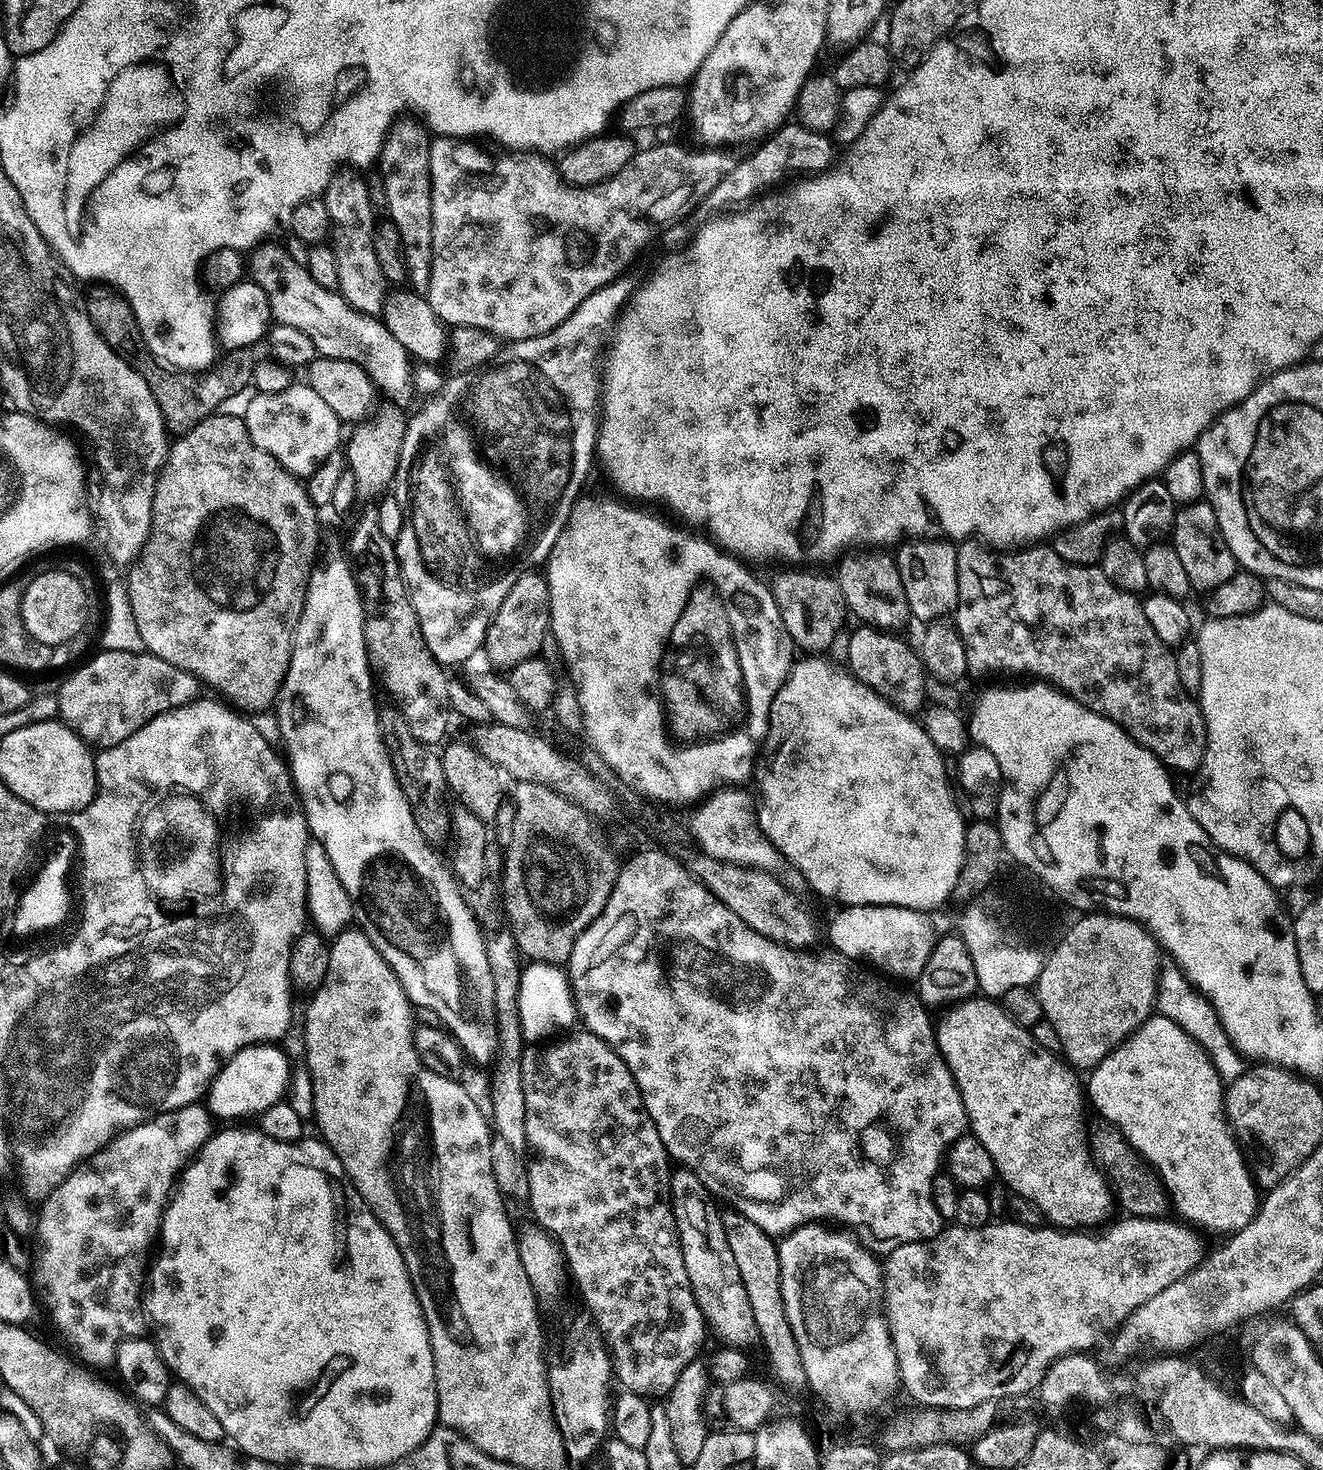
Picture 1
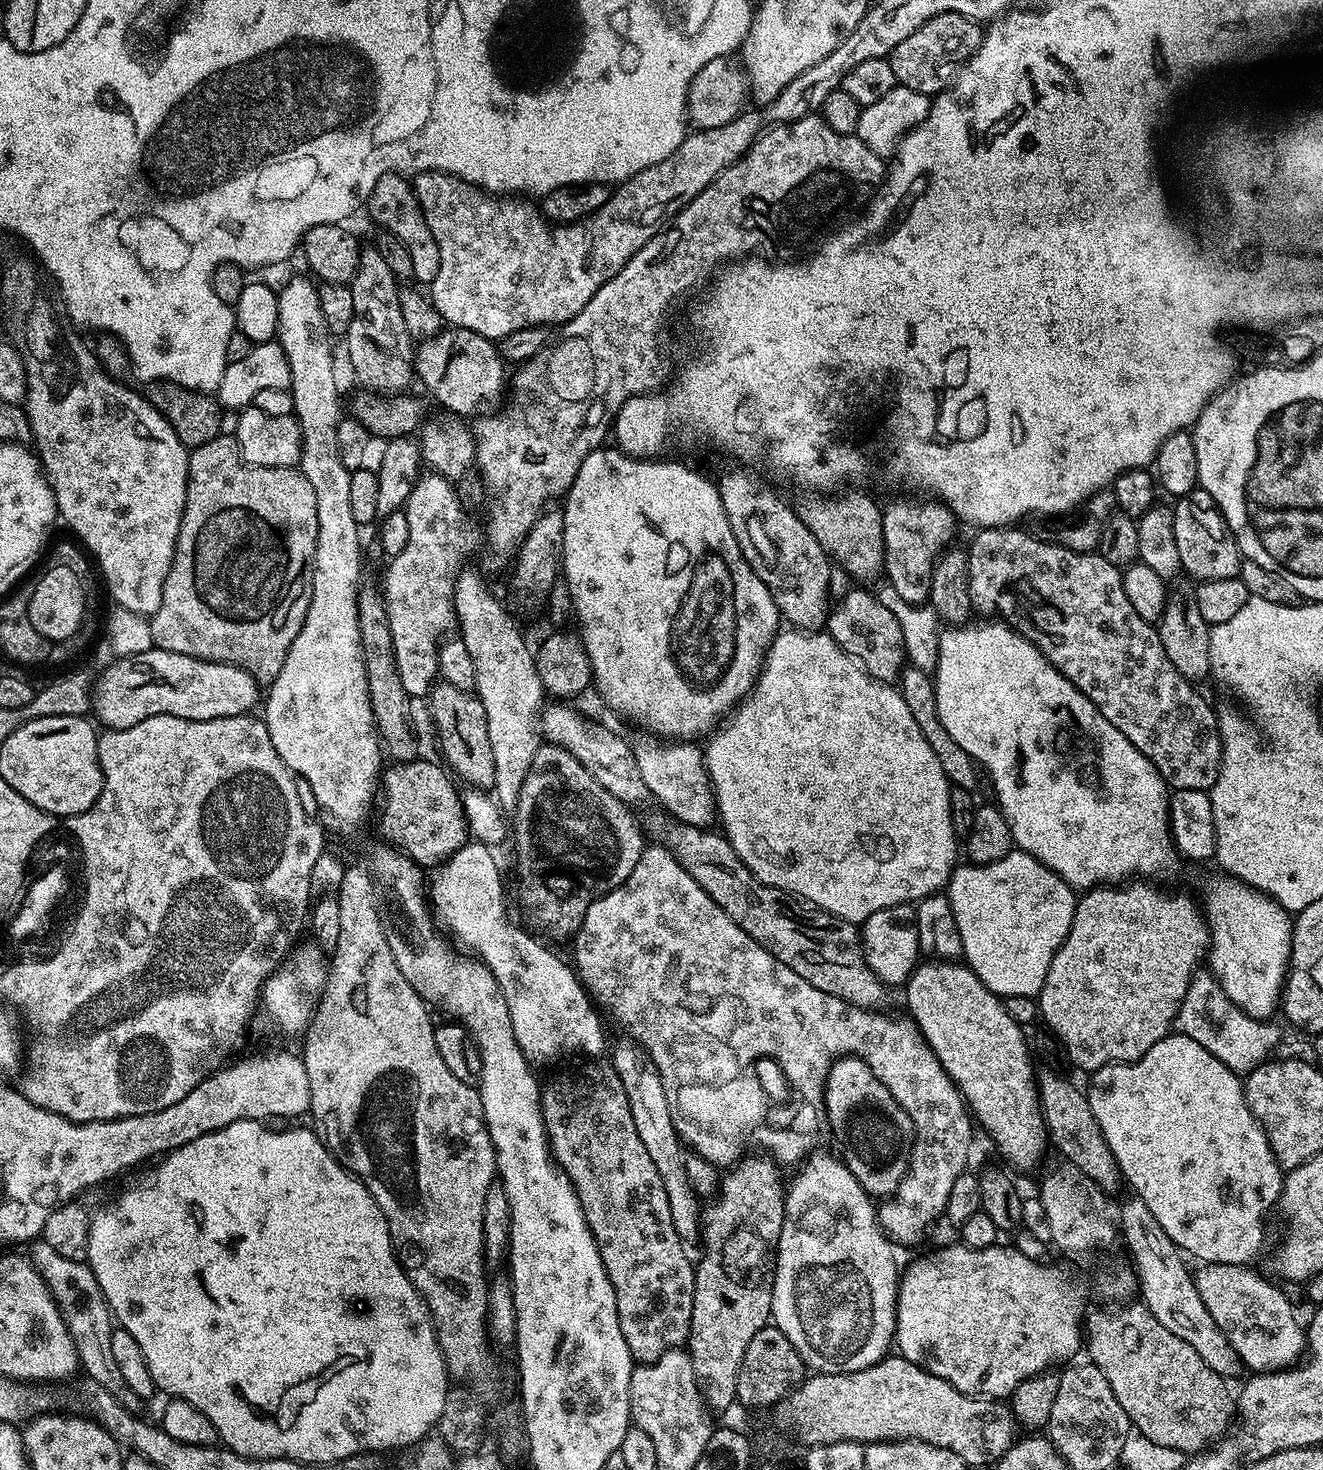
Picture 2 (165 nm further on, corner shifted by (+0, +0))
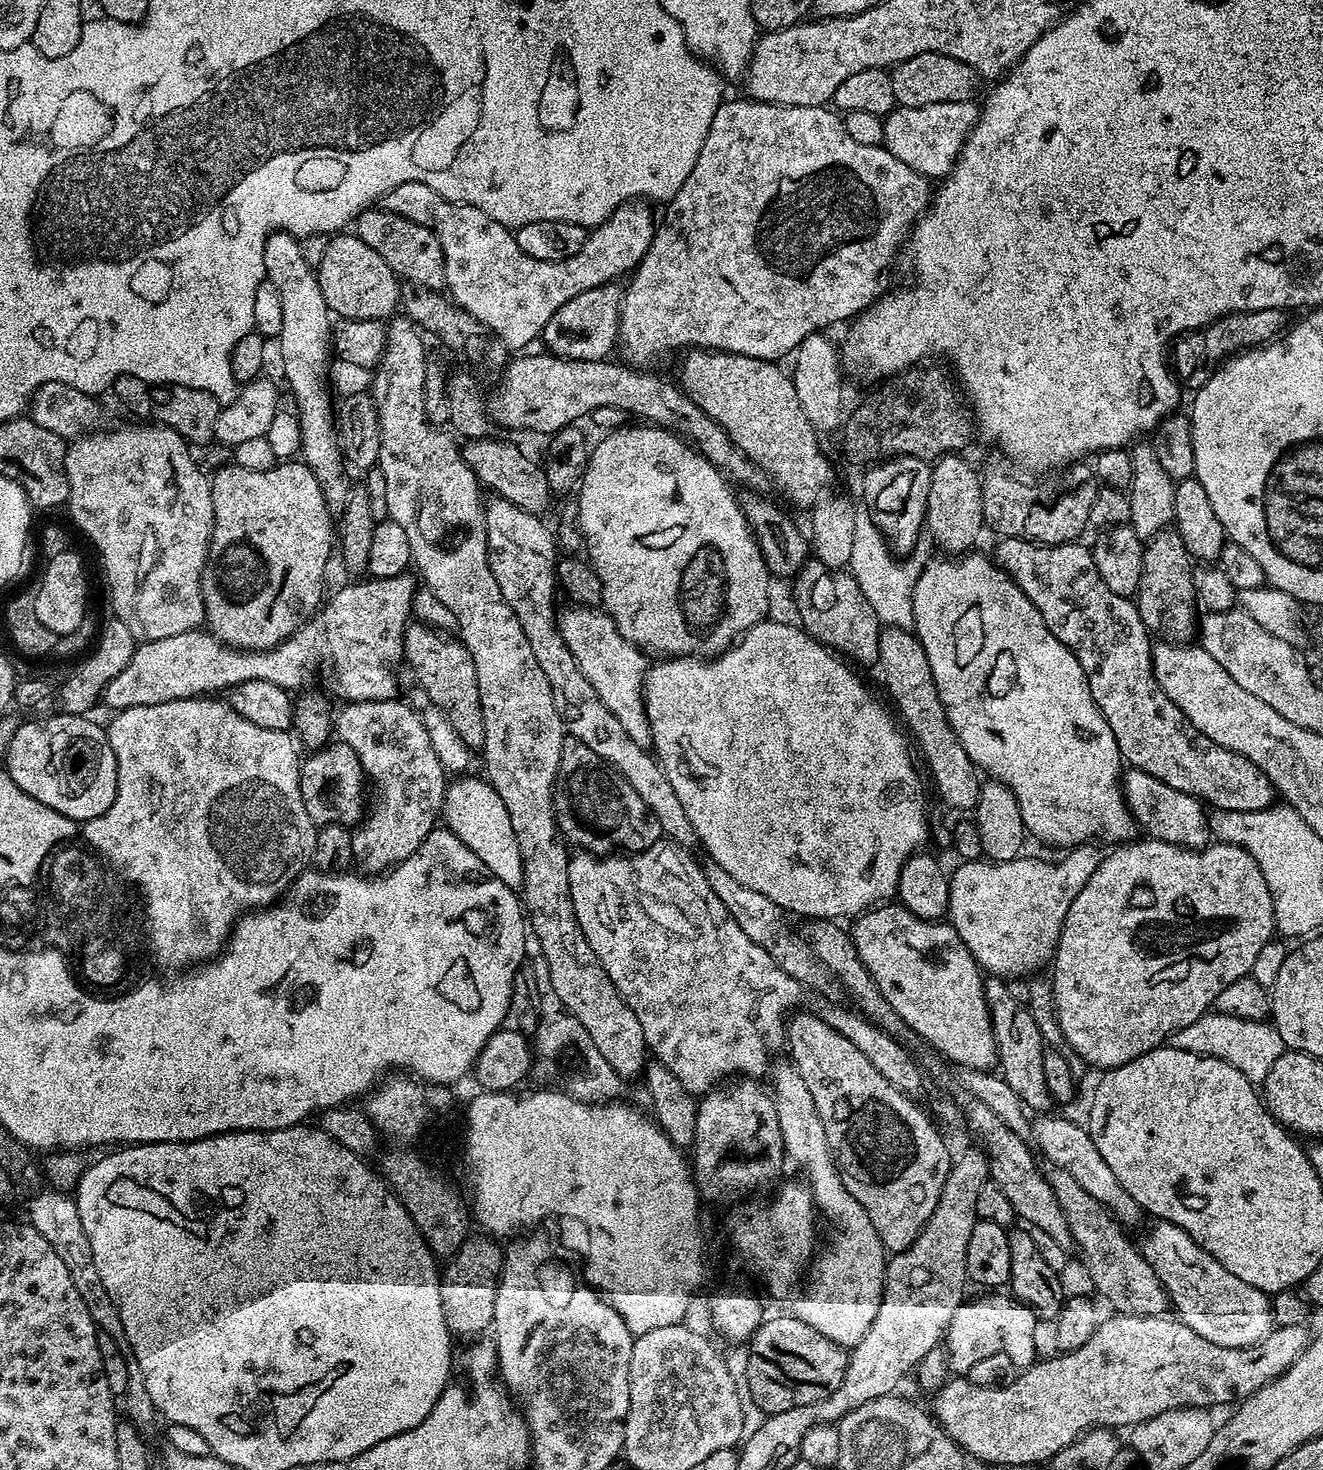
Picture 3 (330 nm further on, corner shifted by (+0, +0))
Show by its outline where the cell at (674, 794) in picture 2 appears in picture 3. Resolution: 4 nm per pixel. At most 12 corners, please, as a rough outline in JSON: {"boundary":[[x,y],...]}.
{"boundary":[[568,606],[560,633],[622,730],[648,748],[650,660],[599,607]]}

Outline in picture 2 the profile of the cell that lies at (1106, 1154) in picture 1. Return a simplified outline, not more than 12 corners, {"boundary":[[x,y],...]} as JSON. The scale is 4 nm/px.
{"boundary":[[1056,1070],[1036,1078],[1051,1147],[1104,1193],[1120,1167],[1087,1095]]}

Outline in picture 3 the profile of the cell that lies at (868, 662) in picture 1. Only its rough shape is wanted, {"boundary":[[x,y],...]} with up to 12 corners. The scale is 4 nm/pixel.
{"boundary":[[812,558],[792,596],[799,627],[877,663],[882,625],[851,572]]}

